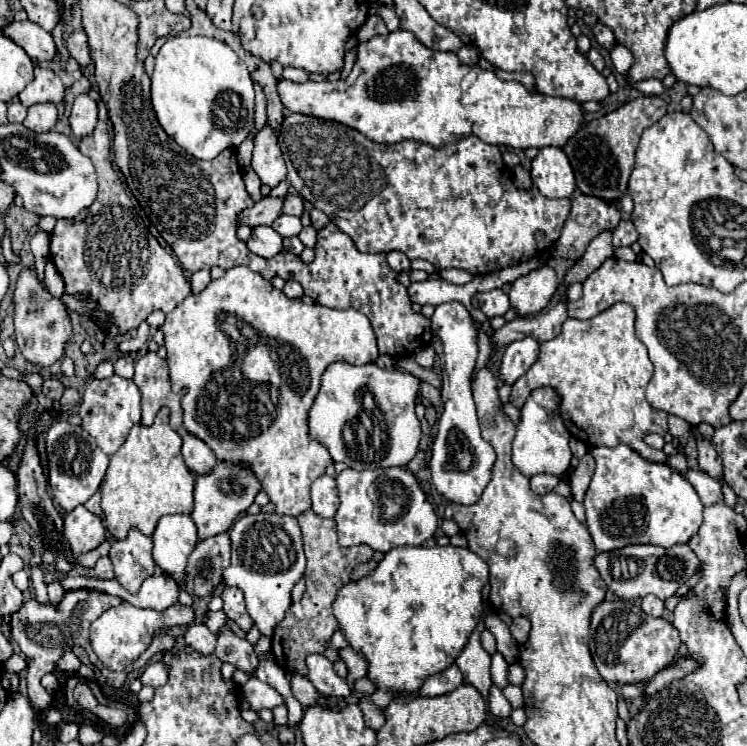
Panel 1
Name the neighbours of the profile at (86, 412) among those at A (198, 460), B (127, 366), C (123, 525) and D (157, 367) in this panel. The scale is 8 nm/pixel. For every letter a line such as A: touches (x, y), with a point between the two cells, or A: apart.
A: apart
B: touches (122, 376)
C: touches (125, 439)
D: touches (140, 398)

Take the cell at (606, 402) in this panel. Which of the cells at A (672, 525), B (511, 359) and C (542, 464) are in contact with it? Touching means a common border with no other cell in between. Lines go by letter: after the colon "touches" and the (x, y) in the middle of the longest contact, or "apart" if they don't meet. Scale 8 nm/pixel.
A: touches (631, 448)
B: touches (530, 366)
C: touches (557, 405)

